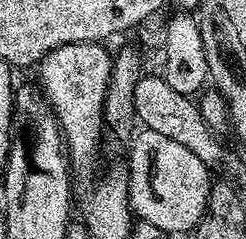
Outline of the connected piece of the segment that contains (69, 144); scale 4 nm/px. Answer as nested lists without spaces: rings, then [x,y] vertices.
[[[100,42],[58,46],[53,52],[46,54],[38,65],[38,71],[40,71],[39,91],[56,118],[56,125],[59,126],[60,134],[64,137],[71,171],[77,177],[79,177],[78,175],[88,176],[95,170],[96,151],[100,148],[100,135],[106,132],[104,99],[112,73],[113,53],[111,51],[107,52],[104,47],[105,45]]]

